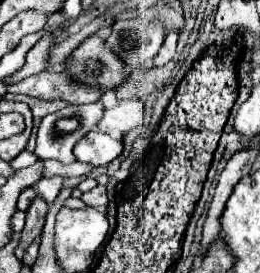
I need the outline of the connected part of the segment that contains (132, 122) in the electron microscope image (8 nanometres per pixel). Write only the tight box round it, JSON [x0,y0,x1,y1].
[97,99,145,139]

